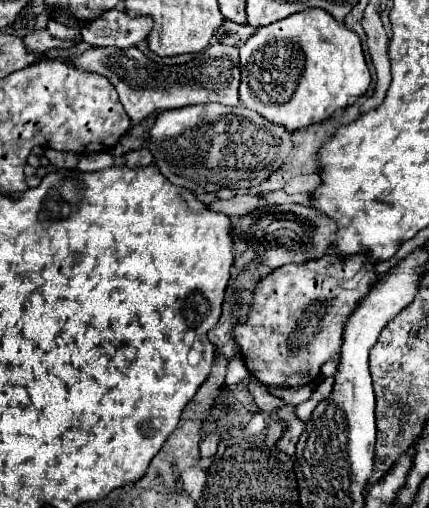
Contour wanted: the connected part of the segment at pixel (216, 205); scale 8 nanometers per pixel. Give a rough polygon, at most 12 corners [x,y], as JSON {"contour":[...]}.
{"contour":[[263,196],[217,200],[209,208],[233,220],[265,206]]}

